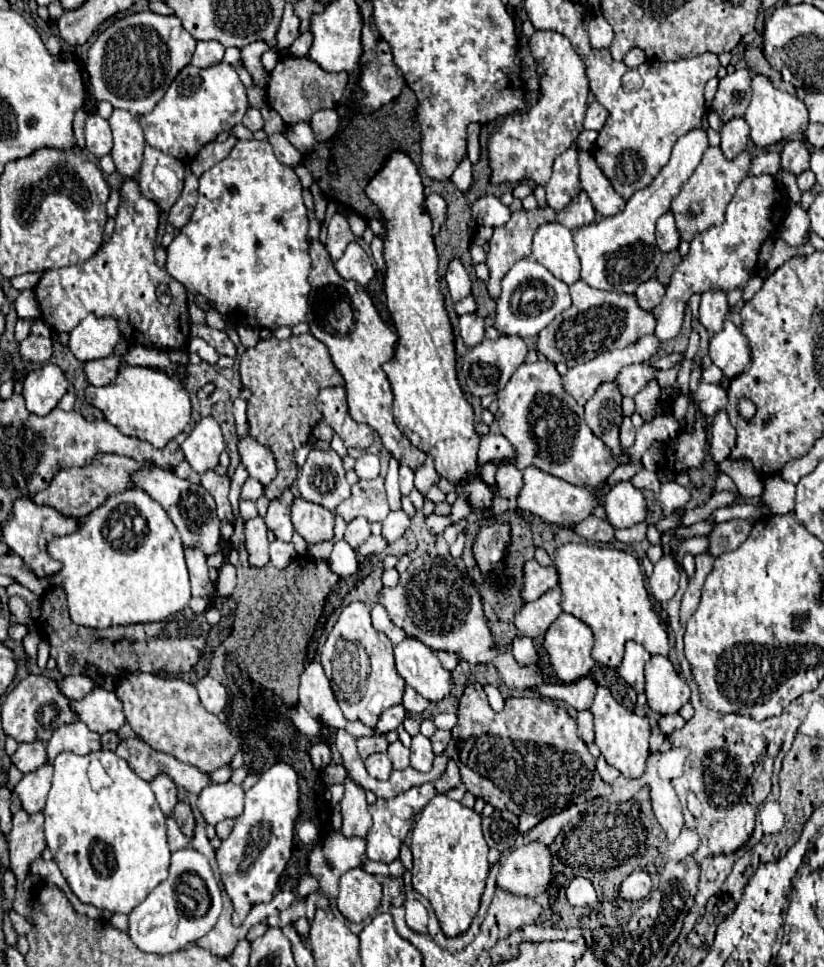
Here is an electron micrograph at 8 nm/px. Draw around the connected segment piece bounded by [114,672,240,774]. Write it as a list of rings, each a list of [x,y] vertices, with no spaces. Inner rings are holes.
[[[122,672],[116,678],[114,692],[120,698],[124,716],[138,738],[154,750],[168,752],[200,772],[212,774],[220,766],[226,766],[240,750],[240,736],[232,734],[228,724],[220,722],[202,706],[194,684],[146,672]]]

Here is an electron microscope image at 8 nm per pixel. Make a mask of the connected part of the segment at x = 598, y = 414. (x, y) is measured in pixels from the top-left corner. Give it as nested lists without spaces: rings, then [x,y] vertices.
[[[602,382],[596,390],[596,394],[584,404],[586,424],[590,430],[608,446],[612,452],[624,456],[620,458],[620,464],[628,462],[626,454],[622,452],[618,430],[622,424],[622,394],[616,386],[616,382]]]

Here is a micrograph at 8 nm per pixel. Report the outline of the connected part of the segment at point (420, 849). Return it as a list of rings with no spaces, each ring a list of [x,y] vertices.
[[[438,794],[418,816],[410,850],[414,858],[412,886],[430,900],[444,934],[456,936],[468,930],[480,906],[480,896],[490,870],[488,844],[482,836],[482,816],[474,808],[466,808],[460,802]]]

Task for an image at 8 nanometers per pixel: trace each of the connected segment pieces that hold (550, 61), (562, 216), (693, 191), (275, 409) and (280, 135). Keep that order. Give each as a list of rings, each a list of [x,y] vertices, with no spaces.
[[[536,30],[528,40],[530,52],[536,62],[542,64],[540,100],[530,108],[502,118],[498,128],[488,138],[488,166],[492,170],[492,184],[516,184],[530,180],[536,186],[546,184],[552,176],[552,162],[564,150],[568,150],[582,130],[586,98],[588,98],[588,78],[584,74],[586,66],[582,58],[574,52],[568,38],[558,32]]]
[[[584,190],[576,198],[572,198],[572,202],[564,210],[558,210],[556,212],[556,210],[552,210],[552,208],[546,206],[540,212],[544,214],[544,222],[556,220],[556,222],[564,224],[570,230],[580,228],[584,224],[590,224],[596,218],[596,212],[594,212],[594,208],[590,204],[590,198],[588,198],[588,194]]]
[[[708,148],[702,156],[702,162],[694,170],[692,178],[682,186],[682,192],[672,200],[670,212],[676,220],[676,228],[680,232],[680,240],[690,242],[698,232],[704,232],[710,226],[718,226],[724,222],[724,210],[732,200],[738,184],[748,176],[750,154],[744,152],[732,162],[728,162],[720,148]]]
[[[310,332],[300,336],[292,334],[286,340],[260,340],[240,358],[240,376],[242,384],[252,388],[248,400],[250,432],[260,444],[268,446],[276,458],[276,478],[264,486],[264,496],[274,500],[280,498],[282,490],[290,488],[298,476],[292,452],[307,443],[313,428],[320,422],[320,412],[316,408],[318,392],[326,386],[344,386],[344,378],[336,370],[328,348]]]
[[[276,132],[276,134],[268,136],[268,140],[270,140],[272,146],[274,146],[276,158],[280,158],[280,162],[284,162],[286,166],[296,166],[296,164],[302,162],[302,154],[298,152],[298,148],[294,148],[294,146],[288,142],[288,138],[286,138],[284,132]]]

